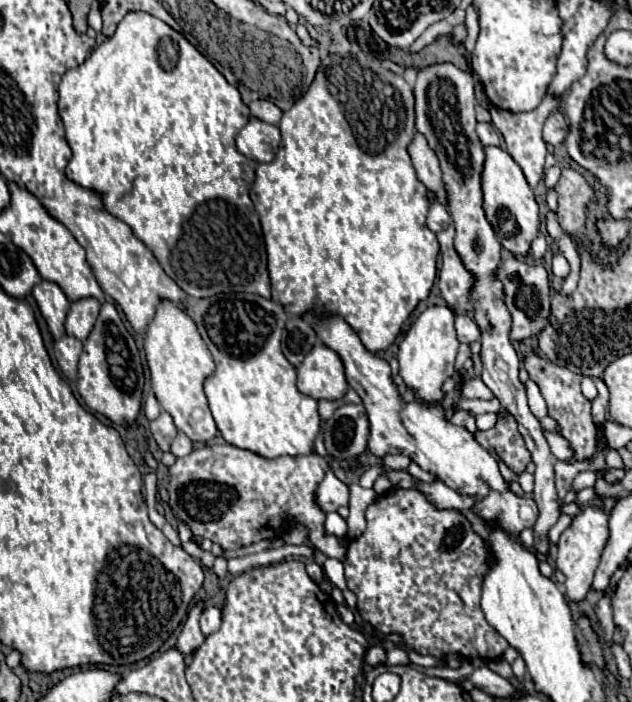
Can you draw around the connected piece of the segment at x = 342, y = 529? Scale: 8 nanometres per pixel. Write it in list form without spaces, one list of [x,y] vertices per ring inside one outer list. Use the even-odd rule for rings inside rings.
[[[328,513],[326,515],[326,533],[332,533],[336,537],[346,537],[348,535],[348,525],[338,513]]]

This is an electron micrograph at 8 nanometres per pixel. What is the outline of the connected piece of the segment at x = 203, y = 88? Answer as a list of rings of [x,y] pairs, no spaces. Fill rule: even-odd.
[[[128,13],[124,21],[118,25],[114,37],[106,39],[100,47],[92,51],[92,55],[78,65],[76,69],[70,69],[58,87],[58,115],[64,123],[66,129],[66,141],[72,149],[72,159],[66,167],[66,177],[74,181],[80,187],[92,189],[102,197],[104,209],[112,213],[114,217],[122,219],[134,235],[154,253],[162,269],[166,271],[168,277],[172,277],[178,287],[194,297],[194,299],[204,299],[212,297],[216,293],[230,293],[230,291],[246,291],[246,293],[256,293],[262,297],[270,297],[270,283],[268,283],[268,271],[266,271],[266,249],[264,249],[264,239],[262,239],[262,229],[258,215],[254,211],[254,205],[248,195],[248,187],[254,183],[254,171],[256,171],[256,161],[244,157],[238,153],[234,145],[234,135],[246,125],[250,111],[242,103],[240,93],[236,87],[232,87],[220,73],[218,69],[194,47],[190,45],[180,33],[176,33],[172,27],[168,27],[164,21],[148,15],[148,13]]]

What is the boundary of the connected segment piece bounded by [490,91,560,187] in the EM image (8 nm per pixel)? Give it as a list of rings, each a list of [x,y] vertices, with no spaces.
[[[552,91],[546,93],[546,97],[542,99],[542,103],[528,113],[512,113],[512,111],[504,111],[504,109],[496,109],[490,107],[492,113],[492,125],[496,125],[496,129],[504,135],[506,141],[506,151],[510,153],[510,157],[520,165],[520,169],[524,171],[526,181],[530,183],[530,187],[536,187],[536,183],[542,179],[544,175],[544,159],[548,155],[548,147],[542,139],[542,125],[546,121],[546,117],[558,109],[558,95],[554,95]]]

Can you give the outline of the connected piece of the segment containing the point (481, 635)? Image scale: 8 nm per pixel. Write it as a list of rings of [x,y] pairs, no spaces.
[[[396,487],[368,505],[366,531],[350,541],[344,571],[348,589],[358,597],[356,609],[360,617],[370,621],[378,633],[398,633],[402,643],[420,655],[442,657],[448,653],[460,653],[464,659],[498,659],[508,649],[508,641],[488,625],[480,609],[482,575],[486,573],[488,563],[490,551],[484,539],[472,531],[470,521],[460,511],[438,509],[416,487]]]

